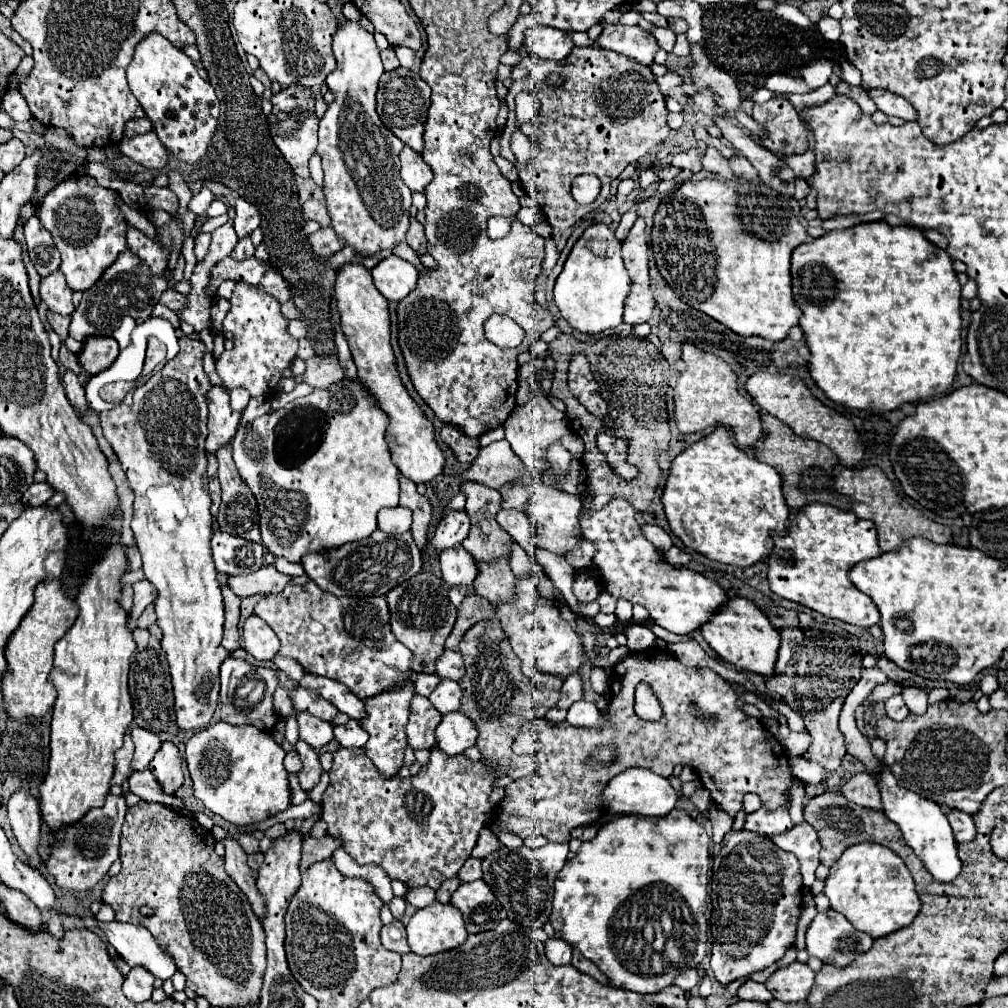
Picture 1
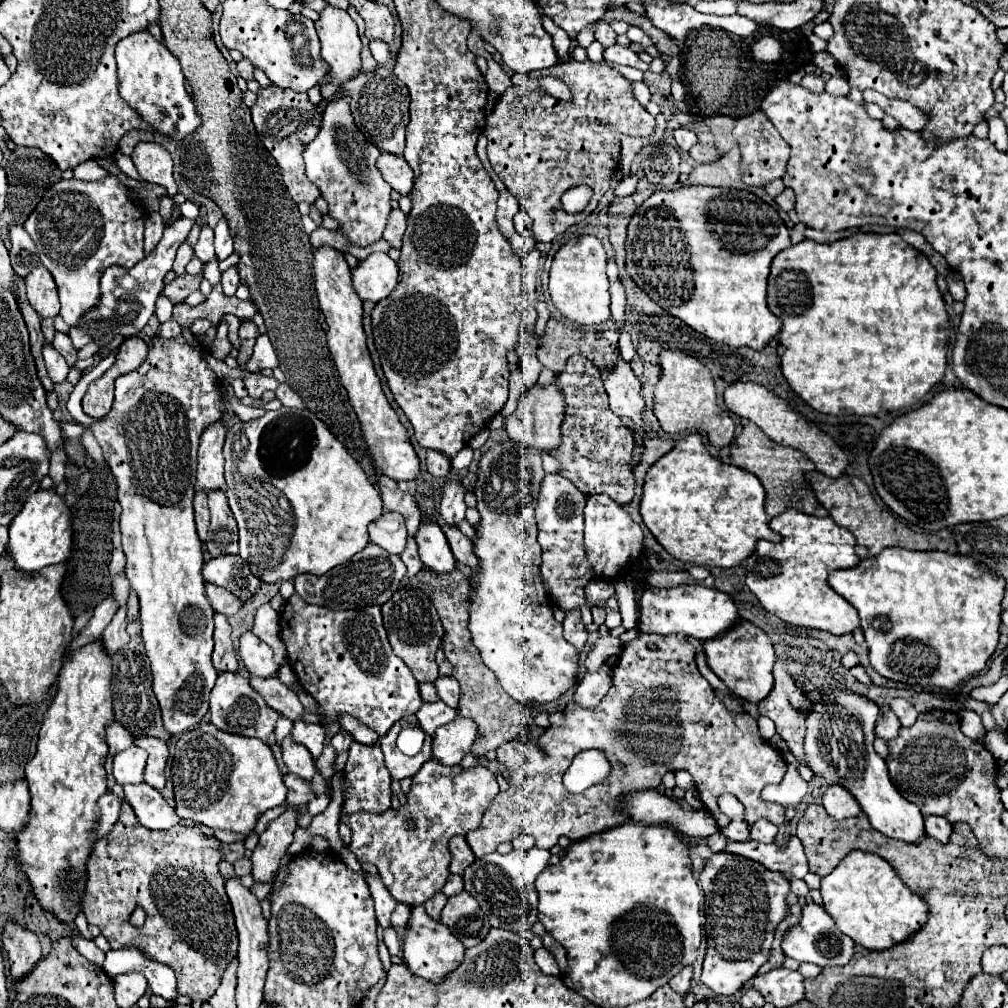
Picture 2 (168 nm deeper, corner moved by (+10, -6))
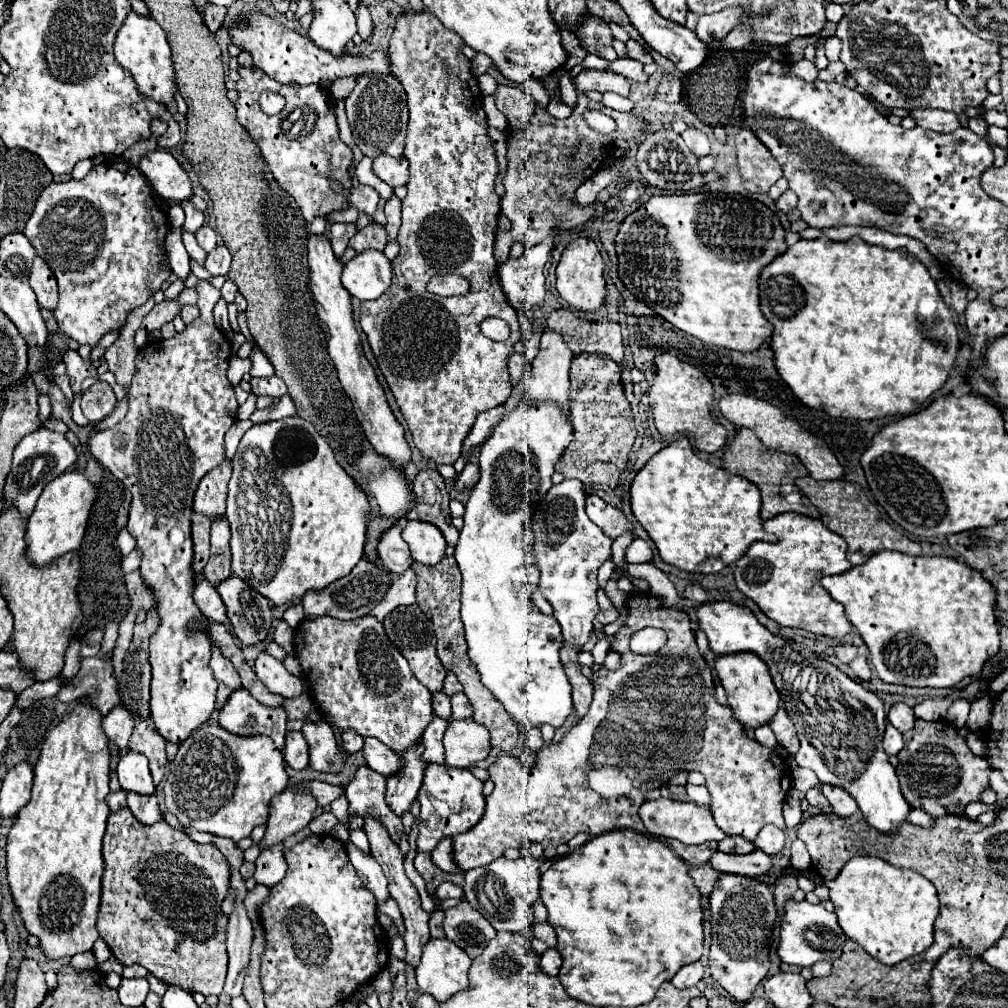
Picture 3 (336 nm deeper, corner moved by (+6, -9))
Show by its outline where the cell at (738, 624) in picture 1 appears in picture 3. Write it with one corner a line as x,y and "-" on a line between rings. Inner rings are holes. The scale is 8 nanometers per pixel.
734,653
716,657
716,673
720,683
728,695
728,707
732,709
736,721
740,721
746,729
756,729
760,725
768,725
776,711
780,709
780,695
772,683
768,667
754,653

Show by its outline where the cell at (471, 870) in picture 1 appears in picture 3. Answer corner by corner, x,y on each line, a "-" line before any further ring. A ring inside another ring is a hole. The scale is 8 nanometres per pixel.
442,883
438,889
436,889
436,895
438,899
450,899
450,897
462,897
462,887
454,885
454,883

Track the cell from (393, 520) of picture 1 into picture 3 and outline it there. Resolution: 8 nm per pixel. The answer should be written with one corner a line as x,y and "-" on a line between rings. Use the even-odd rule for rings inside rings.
394,525
390,527
380,543
378,543
378,555
380,555
380,561
384,563
384,567
388,567
388,571
392,571
394,575
400,575
404,573
410,565
412,565
412,557
410,557
410,551
408,551
408,545
404,543
404,539
400,537
402,533
402,527
400,525

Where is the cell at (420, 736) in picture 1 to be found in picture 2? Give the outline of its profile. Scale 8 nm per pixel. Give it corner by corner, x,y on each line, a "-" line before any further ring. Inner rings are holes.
412,714
412,716
404,716
404,720
398,720
398,722
388,730
388,734
386,734
384,738
380,738
380,746
382,746
382,752
384,752
386,768
390,770
392,778
396,778
396,780
414,776
414,774
422,768
422,764
432,758
432,752
430,752
430,746
432,746
430,742
432,742
432,738
430,738
430,736
426,736
424,746
422,746
422,750
420,750
416,756
406,756
406,754
402,754
402,752
398,750
396,738
398,738
400,730
402,730
402,728
408,728
408,726
418,726
418,720
416,720
414,714

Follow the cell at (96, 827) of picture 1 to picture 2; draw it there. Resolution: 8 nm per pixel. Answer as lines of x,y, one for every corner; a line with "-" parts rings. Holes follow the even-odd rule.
106,792
104,796
100,796
98,800
98,806
100,806
100,820
96,822
96,838
104,838
108,832
112,832
116,820
118,820
118,812
120,812
120,800
112,794
112,792

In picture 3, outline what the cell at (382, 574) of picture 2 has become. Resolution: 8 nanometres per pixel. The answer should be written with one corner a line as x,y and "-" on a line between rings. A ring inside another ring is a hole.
360,559
360,563
352,569
350,575
334,581
324,591
308,591
302,599
302,607
308,619
316,619
322,615
342,619
342,621
358,619
358,617
364,617
374,605
378,605
384,599
392,581
394,581
394,575
384,565
376,565
376,563
370,563
368,559

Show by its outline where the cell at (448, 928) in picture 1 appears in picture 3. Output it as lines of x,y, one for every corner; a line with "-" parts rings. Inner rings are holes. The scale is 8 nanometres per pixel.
430,939
424,945
422,961
416,969
416,981
422,993
432,995
438,1003
448,1001
458,991
470,987
470,957
448,939

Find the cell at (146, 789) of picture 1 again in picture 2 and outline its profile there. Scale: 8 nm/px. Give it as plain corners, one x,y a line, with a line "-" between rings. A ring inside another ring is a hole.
146,782
124,786
124,798
132,806
140,824
146,828
160,830
182,822
182,818
176,816
176,810
164,800
164,796

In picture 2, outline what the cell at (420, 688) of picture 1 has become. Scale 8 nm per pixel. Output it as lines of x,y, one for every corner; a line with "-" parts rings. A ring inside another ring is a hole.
422,682
420,684
420,696
422,696
424,702
436,702
436,700
440,700
432,682

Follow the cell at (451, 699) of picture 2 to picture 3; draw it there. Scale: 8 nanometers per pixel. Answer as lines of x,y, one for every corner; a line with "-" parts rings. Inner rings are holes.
456,693
450,699
452,699
452,719
472,717
472,705
470,705
468,697
464,697
462,693

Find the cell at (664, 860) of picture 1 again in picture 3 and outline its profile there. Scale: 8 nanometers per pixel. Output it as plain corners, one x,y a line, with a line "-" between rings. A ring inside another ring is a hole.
616,829
592,837
566,857
556,859
542,875
540,899
548,909
548,923
556,931
556,949
564,957
558,979
566,991
582,1003
596,1007
644,1005
656,995
664,981
670,981
684,965
702,957
700,891
688,875
686,863
652,835

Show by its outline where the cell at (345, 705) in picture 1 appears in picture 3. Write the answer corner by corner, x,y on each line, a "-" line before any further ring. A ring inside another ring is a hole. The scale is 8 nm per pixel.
368,737
366,745
364,745
364,757
368,761
368,767
384,777
394,775
400,771
402,763
400,763
400,755
396,755
390,747
386,747
384,743
380,743
378,739

